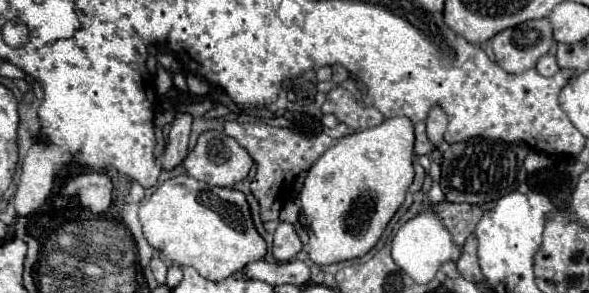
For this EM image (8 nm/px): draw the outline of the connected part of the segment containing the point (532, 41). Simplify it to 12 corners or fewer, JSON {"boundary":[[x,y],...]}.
{"boundary":[[548,19],[520,23],[492,37],[508,73],[536,67],[552,47]]}

